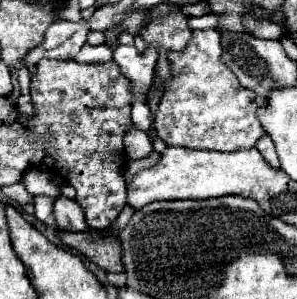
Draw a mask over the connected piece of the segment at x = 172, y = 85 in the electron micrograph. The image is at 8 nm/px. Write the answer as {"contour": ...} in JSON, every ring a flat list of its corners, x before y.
{"contour":[[192,30,192,38,180,52,168,52,172,78,164,86,162,100,154,116,156,134,168,146,192,150,236,152,256,146,266,134,258,122,256,110,266,106,256,92,242,88,232,70,222,64,222,46,218,30]]}

